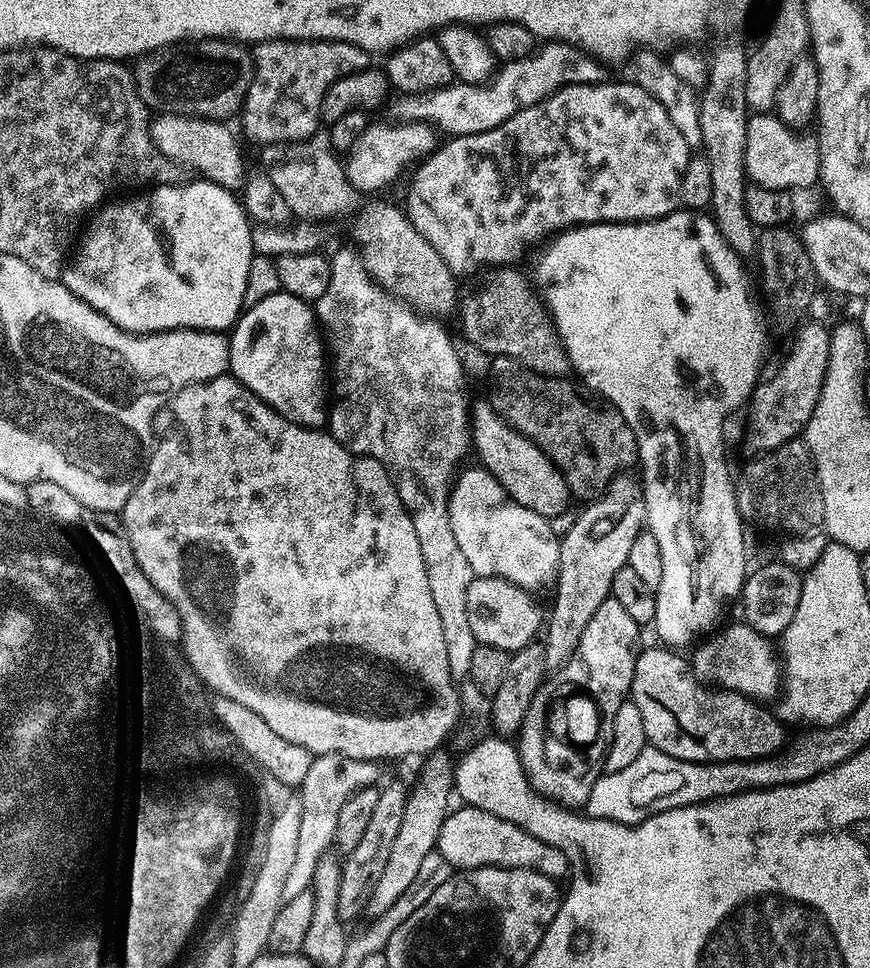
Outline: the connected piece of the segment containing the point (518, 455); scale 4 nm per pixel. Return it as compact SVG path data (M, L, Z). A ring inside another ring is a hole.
M484 406L477 418L475 415L473 439L480 454L479 463L502 485L511 500L526 506L526 510L534 510L549 518L569 511L568 503L572 500L569 477L537 444L512 429L491 407Z

